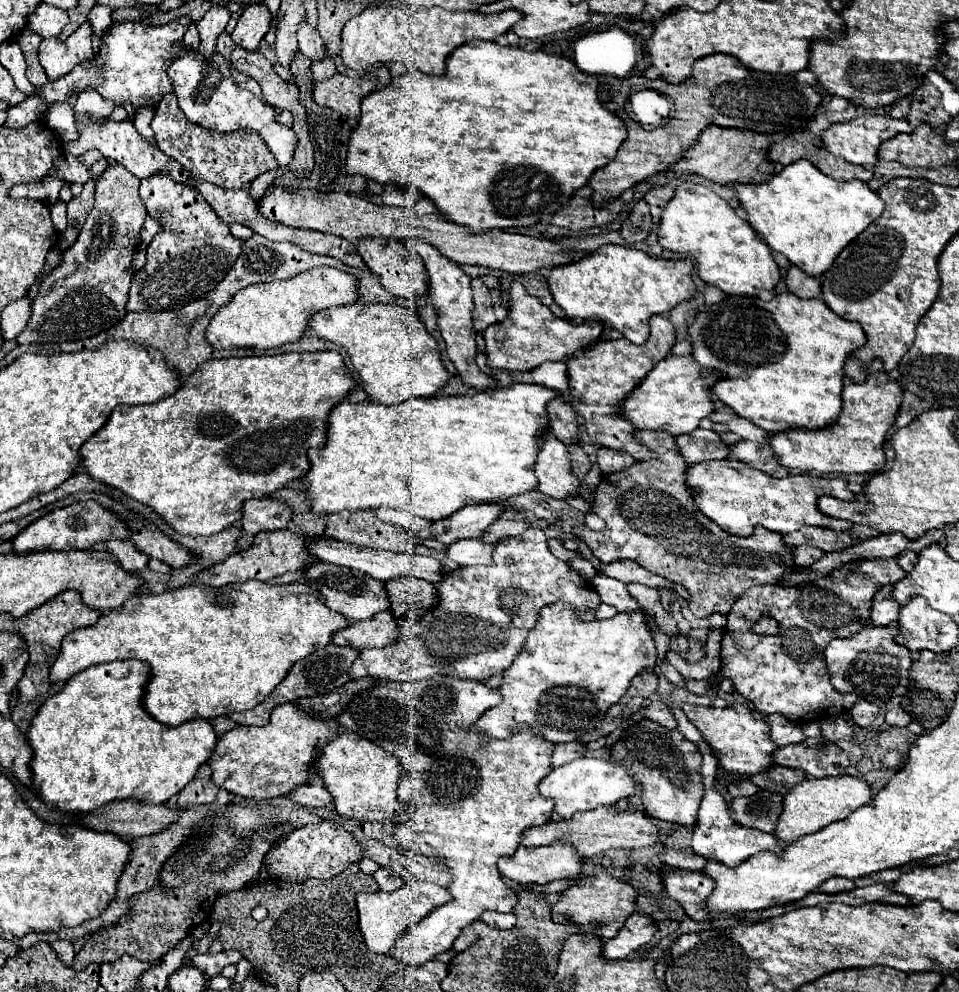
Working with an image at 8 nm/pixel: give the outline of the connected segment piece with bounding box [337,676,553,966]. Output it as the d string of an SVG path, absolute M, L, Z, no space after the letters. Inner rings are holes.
M435 676L421 682L379 682L373 688L359 692L337 718L341 728L363 734L363 738L391 752L403 768L399 780L399 802L413 806L413 812L393 830L393 840L401 848L417 846L419 854L427 856L431 862L437 862L451 874L451 884L447 890L451 892L453 900L425 916L419 924L407 928L389 952L391 956L415 966L451 950L453 940L461 934L461 930L479 920L485 910L513 910L519 898L507 884L507 878L499 872L497 860L515 852L527 828L547 824L553 814L553 802L543 798L537 790L539 782L551 772L551 742L539 738L525 725L516 726L509 738L499 740L481 732L471 732L467 726L457 724L457 720L477 720L487 708L499 702L501 694L497 688L487 688L483 682Z

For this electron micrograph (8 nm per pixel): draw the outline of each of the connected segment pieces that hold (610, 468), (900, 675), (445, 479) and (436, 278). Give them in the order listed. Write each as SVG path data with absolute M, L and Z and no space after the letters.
M597 448L597 466L601 468L603 474L609 474L609 472L617 472L617 470L623 470L627 466L631 466L635 462L635 458L627 452L621 452L621 450L611 450L611 448Z
M865 626L861 632L849 638L835 638L825 648L825 664L831 676L831 684L837 692L857 694L861 700L873 704L885 704L895 696L903 696L909 686L909 668L911 654L907 648L897 644L893 636L897 634L895 626Z
M513 384L507 388L491 388L487 392L479 392L473 396L429 396L429 398L409 398L401 404L393 406L383 406L375 402L361 402L361 404L351 404L351 402L341 402L337 404L329 416L327 416L327 440L321 448L309 448L309 464L311 468L303 474L301 482L307 486L305 494L311 500L311 512L317 516L327 516L331 512L341 512L341 510L375 510L381 506L389 506L395 510L405 510L415 516L427 518L427 520L441 520L445 516L455 514L459 508L469 506L469 504L481 504L481 502L505 502L511 496L529 492L537 486L537 478L533 474L533 464L535 456L539 450L539 440L537 434L545 432L549 428L549 416L547 416L547 402L555 398L559 392L539 386L539 384Z
M407 238L403 244L411 252L417 252L425 262L425 268L429 274L429 298L437 310L437 326L447 344L447 356L455 364L457 374L467 386L477 388L477 390L487 390L488 387L497 386L497 380L479 372L479 366L475 364L475 330L473 330L473 320L471 320L471 312L473 312L471 278L455 262L441 256L433 246L423 244L417 238Z

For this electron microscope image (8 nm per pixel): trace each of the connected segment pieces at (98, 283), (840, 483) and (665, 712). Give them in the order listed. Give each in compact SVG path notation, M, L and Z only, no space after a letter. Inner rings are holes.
M121 164L105 170L95 184L95 206L93 212L87 216L85 226L79 232L77 242L63 254L63 264L49 274L39 290L39 296L31 304L32 315L25 330L17 336L19 344L33 344L33 342L71 342L71 340L85 340L99 332L113 328L123 316L127 314L127 292L133 280L133 254L139 246L139 230L143 226L147 210L139 198L139 178L131 176Z
M707 460L687 466L685 482L693 492L695 506L725 532L735 536L751 536L757 524L779 534L789 534L803 526L823 526L833 530L849 530L853 526L817 510L817 498L823 494L841 500L853 500L853 492L847 488L843 478L829 480L809 474L773 478L737 460Z
M651 702L647 708L645 708L645 716L665 728L677 728L677 722L673 718L673 714L669 712L669 708L663 704L663 702Z

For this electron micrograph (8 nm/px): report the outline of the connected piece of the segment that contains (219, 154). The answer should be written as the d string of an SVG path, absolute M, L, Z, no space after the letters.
M173 92L163 96L155 106L151 128L159 150L187 168L187 172L191 172L191 180L203 180L223 188L243 188L259 174L277 168L275 156L271 156L271 150L263 140L259 140L259 136L255 136L255 132L211 132L199 124L191 124L179 110Z

